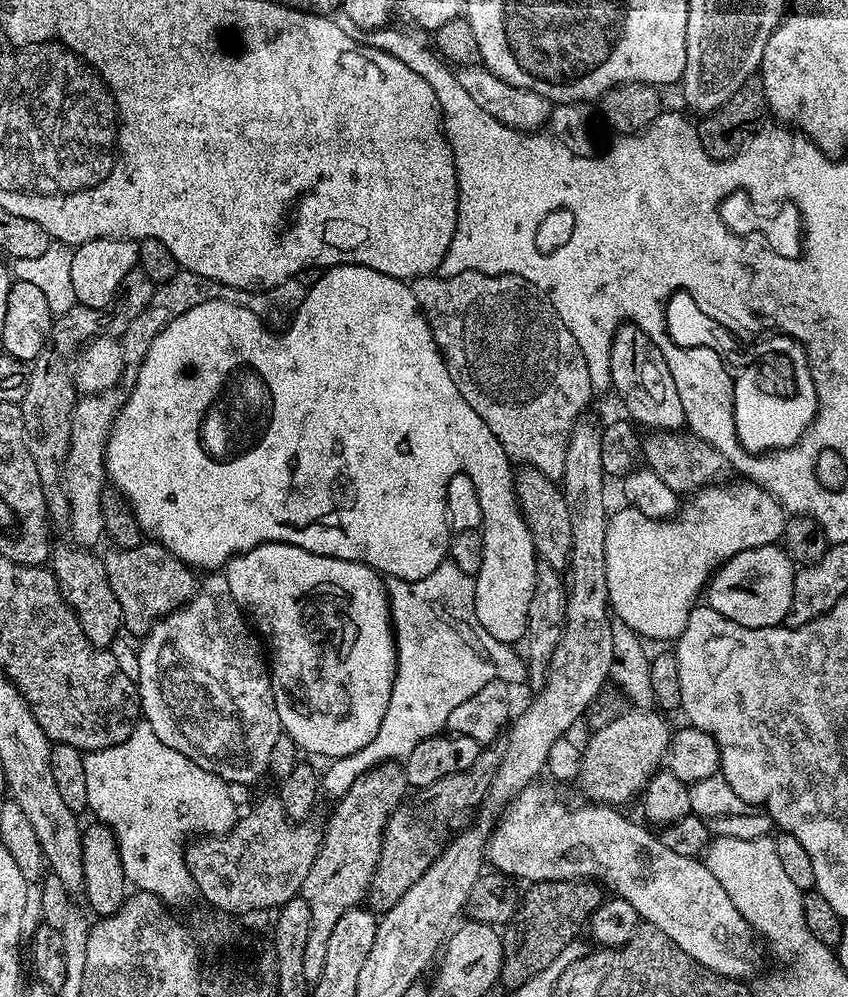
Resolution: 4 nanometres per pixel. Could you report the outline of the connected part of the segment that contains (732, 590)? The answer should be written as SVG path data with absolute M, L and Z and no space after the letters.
M776 544L757 545L742 551L713 573L706 586L709 607L748 629L779 627L792 609L796 566L787 552Z

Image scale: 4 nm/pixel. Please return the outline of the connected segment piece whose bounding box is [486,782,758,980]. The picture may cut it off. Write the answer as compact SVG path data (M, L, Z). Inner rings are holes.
M527 784L508 803L495 821L488 837L486 860L495 871L517 881L590 880L611 888L619 899L629 902L640 918L653 928L662 930L680 950L689 954L710 972L732 979L747 979L758 966L755 933L738 913L718 878L710 873L707 863L699 857L677 854L662 843L659 835L643 823L636 823L611 805L584 802L581 808L563 804L553 785Z

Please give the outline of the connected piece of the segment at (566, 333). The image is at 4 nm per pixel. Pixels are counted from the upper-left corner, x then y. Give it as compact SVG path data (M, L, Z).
M463 272L453 276L433 274L413 279L410 287L416 295L420 311L428 320L432 337L438 346L441 358L444 359L446 370L450 374L450 378L454 378L454 386L458 386L458 394L462 394L462 398L466 398L466 402L470 402L470 410L474 410L474 414L478 414L478 418L482 418L482 422L486 422L486 426L490 426L494 438L498 438L498 442L502 442L509 460L517 465L538 470L549 476L551 480L559 481L564 474L566 452L572 437L572 429L583 417L580 415L587 410L588 403L594 399L590 370L586 370L586 358L582 358L582 350L578 350L578 342L574 342L574 334L570 334L570 330L566 330L566 326L560 320L560 315L553 310L540 289L534 288L530 281L524 280L521 276L491 276L481 272Z

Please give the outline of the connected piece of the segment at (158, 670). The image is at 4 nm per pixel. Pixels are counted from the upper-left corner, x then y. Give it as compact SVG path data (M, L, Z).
M216 570L205 576L208 577L199 581L196 591L192 593L192 599L187 600L184 607L175 608L168 616L161 616L156 621L155 626L145 632L139 641L138 674L135 679L138 681L140 690L140 711L143 719L151 726L152 732L158 734L160 741L166 746L170 746L170 750L178 750L178 754L186 754L186 758L195 760L196 763L206 770L210 770L214 775L221 776L224 783L229 786L256 784L264 775L269 775L271 750L274 747L275 739L282 733L278 710L274 706L270 664L266 659L265 649L262 647L257 633L250 627L249 621L238 606L238 602L234 602L234 594L230 594L230 582L226 582L224 572Z

